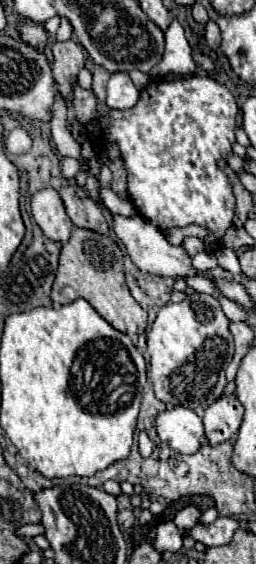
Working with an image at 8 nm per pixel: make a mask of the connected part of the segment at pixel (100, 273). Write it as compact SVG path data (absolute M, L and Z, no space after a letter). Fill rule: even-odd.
M73 228L69 242L63 244L51 298L55 304L67 304L73 298L87 298L87 302L91 302L91 306L95 306L95 310L111 322L111 326L131 336L143 334L147 328L147 312L135 302L135 298L131 298L131 292L127 290L123 254L119 246L109 236L87 228Z

